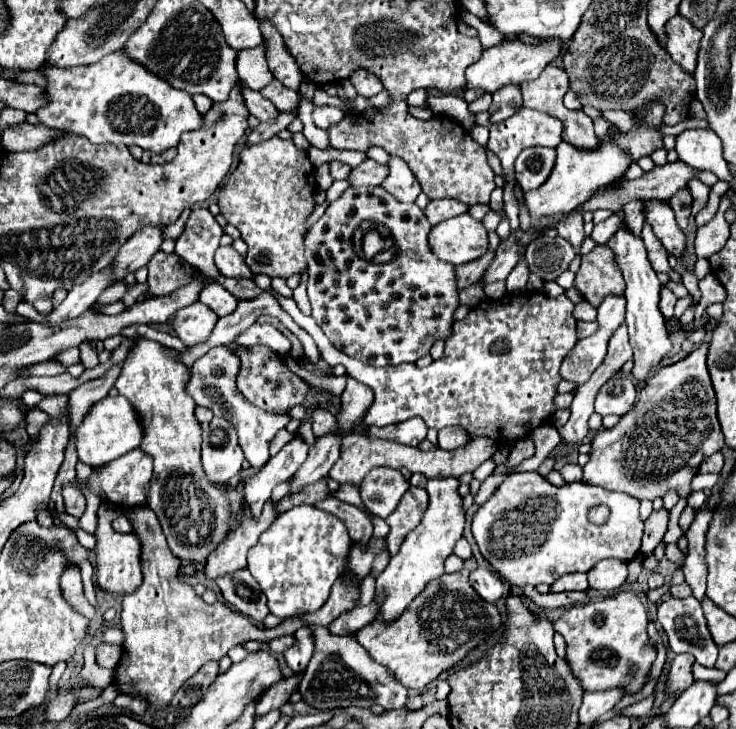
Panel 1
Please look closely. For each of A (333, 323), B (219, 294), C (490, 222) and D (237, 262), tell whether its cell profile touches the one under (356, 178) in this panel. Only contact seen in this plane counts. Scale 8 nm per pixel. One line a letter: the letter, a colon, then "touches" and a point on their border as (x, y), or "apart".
A: touches (365, 186)
B: apart
C: apart
D: apart

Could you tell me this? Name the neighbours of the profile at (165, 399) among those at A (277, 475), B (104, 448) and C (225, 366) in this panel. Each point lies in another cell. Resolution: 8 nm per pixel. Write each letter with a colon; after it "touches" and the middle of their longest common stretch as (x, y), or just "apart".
A: touches (242, 494)
B: touches (138, 414)
C: touches (187, 390)

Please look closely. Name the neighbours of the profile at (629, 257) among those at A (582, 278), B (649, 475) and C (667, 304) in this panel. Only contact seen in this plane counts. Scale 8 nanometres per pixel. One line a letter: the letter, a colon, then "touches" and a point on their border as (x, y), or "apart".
A: touches (618, 266)
B: touches (650, 375)
C: touches (658, 304)

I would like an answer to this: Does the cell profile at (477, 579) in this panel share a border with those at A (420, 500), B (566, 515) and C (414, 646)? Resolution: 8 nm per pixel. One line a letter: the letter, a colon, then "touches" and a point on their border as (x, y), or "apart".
A: apart
B: touches (498, 576)
C: touches (477, 592)

